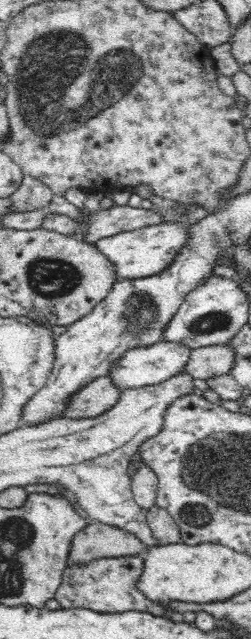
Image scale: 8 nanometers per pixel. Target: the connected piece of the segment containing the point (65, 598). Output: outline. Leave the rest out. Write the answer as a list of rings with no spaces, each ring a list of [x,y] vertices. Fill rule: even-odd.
[[[139,555],[97,558],[89,563],[69,564],[64,569],[61,585],[54,598],[61,603],[62,609],[84,608],[99,613],[139,611],[163,616],[164,607],[152,603],[135,588],[135,581],[143,571],[143,561],[144,557]]]

